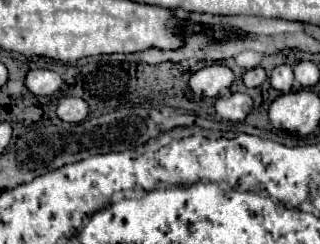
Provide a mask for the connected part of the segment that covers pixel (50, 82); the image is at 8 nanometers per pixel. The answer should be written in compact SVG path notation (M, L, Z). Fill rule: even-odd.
M31 70L25 78L25 84L35 96L51 96L61 88L63 80L53 70Z

